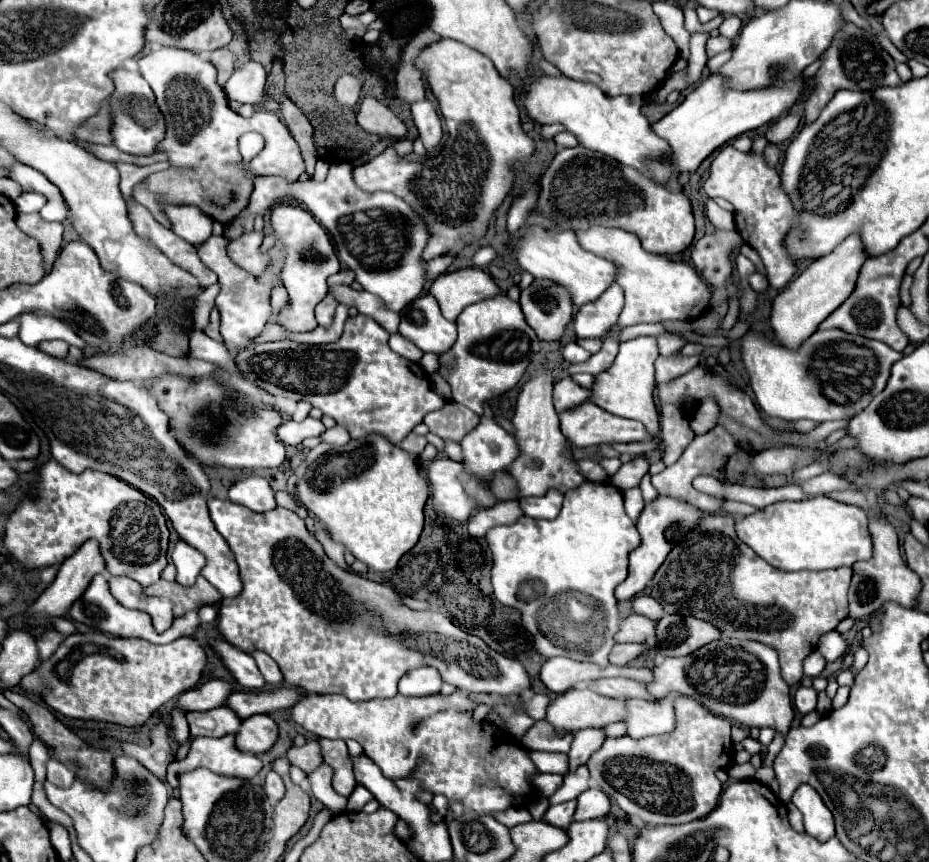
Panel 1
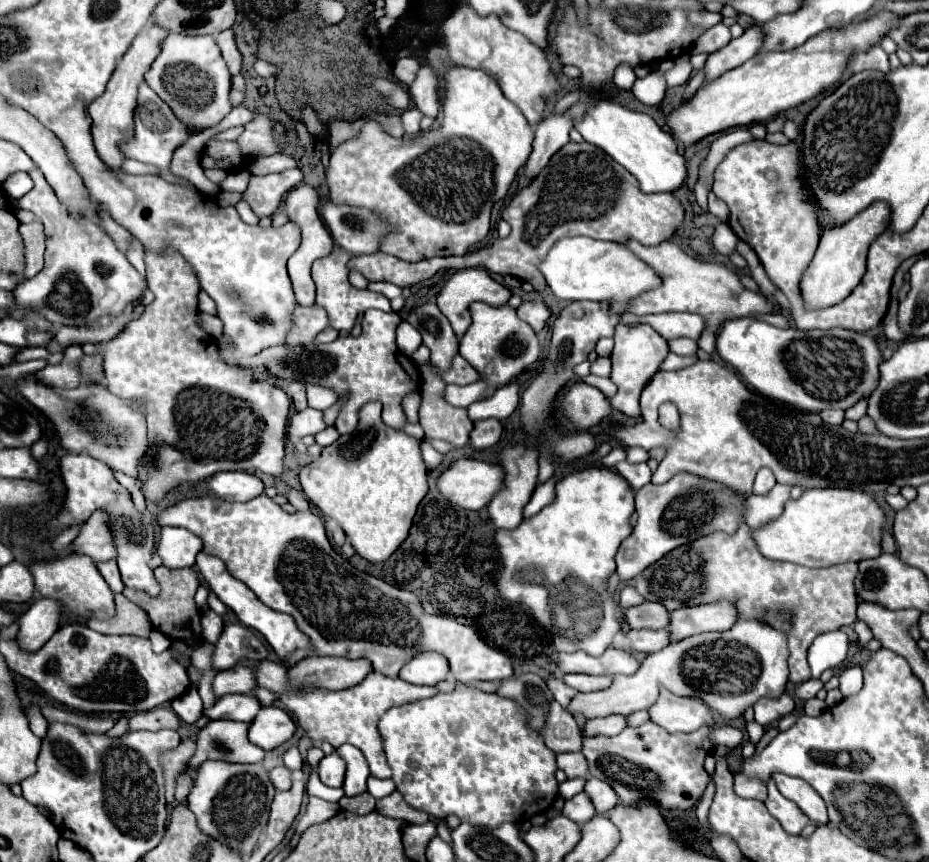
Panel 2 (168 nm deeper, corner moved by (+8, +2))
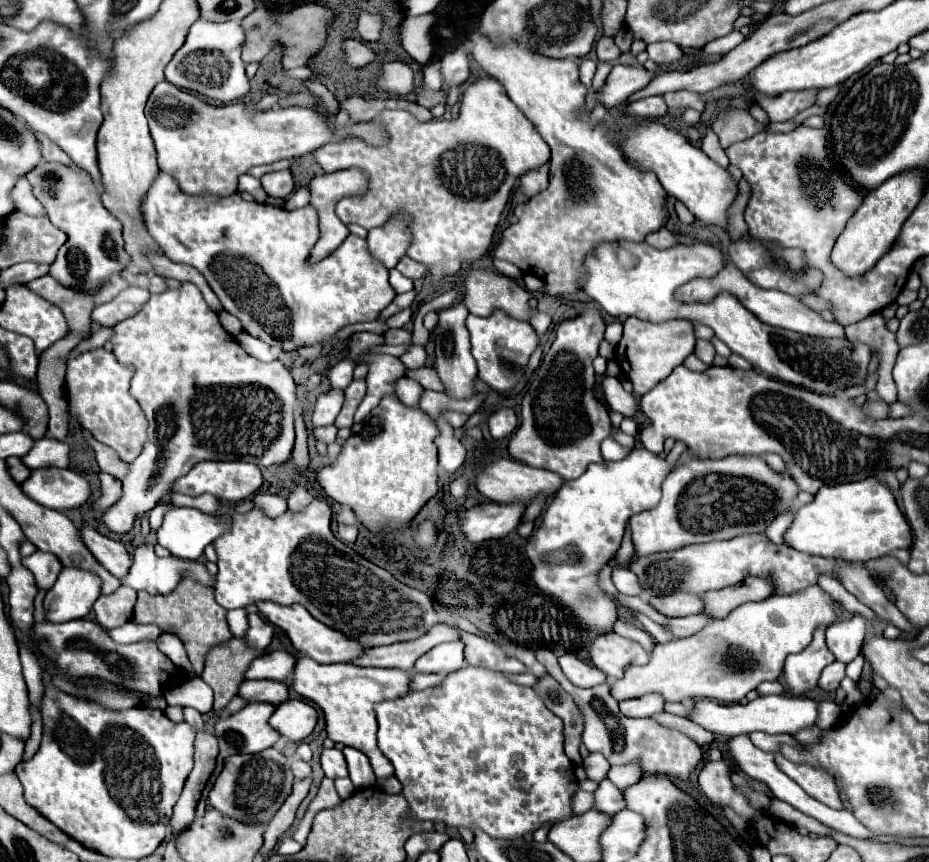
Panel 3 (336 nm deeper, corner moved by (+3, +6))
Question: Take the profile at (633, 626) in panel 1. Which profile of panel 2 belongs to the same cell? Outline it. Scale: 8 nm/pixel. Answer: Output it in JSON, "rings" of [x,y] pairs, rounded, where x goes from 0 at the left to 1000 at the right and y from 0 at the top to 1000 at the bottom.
{"rings":[[[691,698],[674,708],[674,722],[678,729],[717,729],[721,724],[721,710],[713,698]]]}

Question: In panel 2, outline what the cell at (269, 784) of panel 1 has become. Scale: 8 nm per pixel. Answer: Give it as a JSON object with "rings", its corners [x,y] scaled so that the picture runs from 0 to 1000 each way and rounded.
{"rings":[[[299,889],[291,896],[291,903],[297,912],[297,916],[312,916],[314,912],[314,896],[308,889]]]}

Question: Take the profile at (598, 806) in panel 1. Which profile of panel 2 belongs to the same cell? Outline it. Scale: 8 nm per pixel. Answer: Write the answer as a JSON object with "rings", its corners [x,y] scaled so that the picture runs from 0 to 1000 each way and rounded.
{"rings":[[[635,903],[635,905],[631,907],[629,919],[635,921],[635,926],[637,926],[644,944],[654,942],[657,937],[661,937],[661,935],[667,930],[667,926],[665,926],[665,921],[661,919],[661,914],[657,914],[652,907],[642,905],[642,903]]]}

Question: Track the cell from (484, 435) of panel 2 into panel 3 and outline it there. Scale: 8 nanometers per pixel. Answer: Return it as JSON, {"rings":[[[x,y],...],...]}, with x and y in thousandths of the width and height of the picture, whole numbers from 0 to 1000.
{"rings":[[[539,473],[539,476],[531,478],[531,480],[524,485],[524,494],[526,494],[526,501],[529,501],[531,510],[539,510],[539,508],[548,506],[548,503],[557,497],[554,476],[550,476],[550,473]]]}

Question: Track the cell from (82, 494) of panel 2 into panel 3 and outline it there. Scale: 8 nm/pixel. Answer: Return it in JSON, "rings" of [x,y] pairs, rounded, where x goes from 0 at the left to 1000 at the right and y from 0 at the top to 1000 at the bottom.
{"rings":[[[152,631],[143,638],[143,654],[132,677],[141,680],[143,684],[156,684],[160,689],[182,689],[191,680],[197,661],[221,680],[231,677],[223,659],[214,652],[201,652],[186,645],[167,647],[165,631]]]}

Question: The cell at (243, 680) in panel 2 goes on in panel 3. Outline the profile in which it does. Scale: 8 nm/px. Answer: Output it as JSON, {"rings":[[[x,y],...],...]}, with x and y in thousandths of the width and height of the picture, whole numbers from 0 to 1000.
{"rings":[[[287,756],[270,768],[270,773],[264,780],[264,789],[298,789],[305,791],[318,773],[318,763],[309,756]]]}

